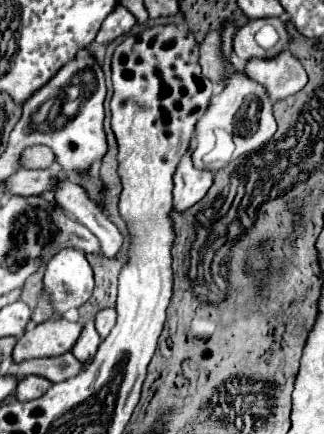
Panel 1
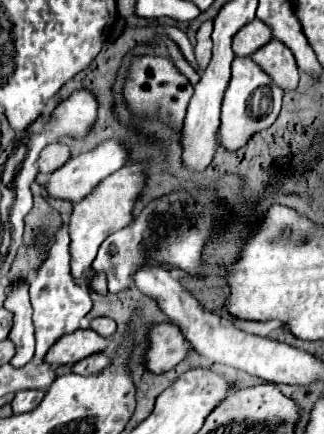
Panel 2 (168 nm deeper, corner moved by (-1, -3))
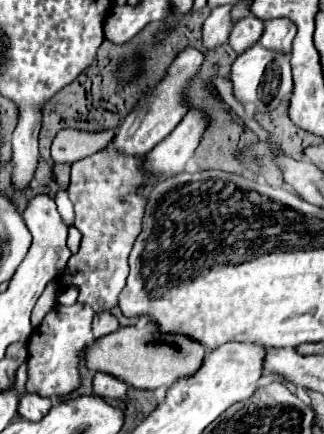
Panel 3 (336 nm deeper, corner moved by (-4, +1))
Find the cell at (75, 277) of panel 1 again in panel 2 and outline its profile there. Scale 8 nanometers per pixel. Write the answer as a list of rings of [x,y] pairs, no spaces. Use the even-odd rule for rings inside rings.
[[[127,164],[121,170],[117,170],[115,174],[101,180],[89,196],[85,196],[83,200],[79,200],[73,206],[73,214],[69,220],[69,236],[71,236],[69,268],[71,268],[73,278],[85,276],[85,272],[91,268],[91,264],[97,256],[101,242],[109,234],[131,224],[131,220],[133,220],[131,212],[133,212],[133,206],[135,206],[135,200],[137,200],[141,188],[143,188],[143,164]]]

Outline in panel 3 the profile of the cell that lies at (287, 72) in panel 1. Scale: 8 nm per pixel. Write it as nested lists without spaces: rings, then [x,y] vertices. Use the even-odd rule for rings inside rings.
[[[274,18],[274,20],[264,22],[264,34],[260,38],[260,44],[264,44],[264,48],[290,52],[294,36],[296,36],[296,26],[292,20]]]

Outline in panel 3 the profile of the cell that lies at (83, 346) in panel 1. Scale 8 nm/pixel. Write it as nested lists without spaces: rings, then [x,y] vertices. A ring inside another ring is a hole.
[[[96,374],[94,376],[94,392],[98,396],[104,396],[104,398],[114,398],[114,400],[122,400],[122,402],[128,402],[128,396],[126,396],[126,384],[114,376],[108,376],[108,374]]]

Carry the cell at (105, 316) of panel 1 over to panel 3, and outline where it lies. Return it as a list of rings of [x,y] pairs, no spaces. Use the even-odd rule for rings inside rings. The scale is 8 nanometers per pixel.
[[[98,312],[98,314],[94,314],[94,322],[92,322],[94,338],[108,336],[108,334],[112,334],[116,330],[118,330],[118,320],[110,312]]]

